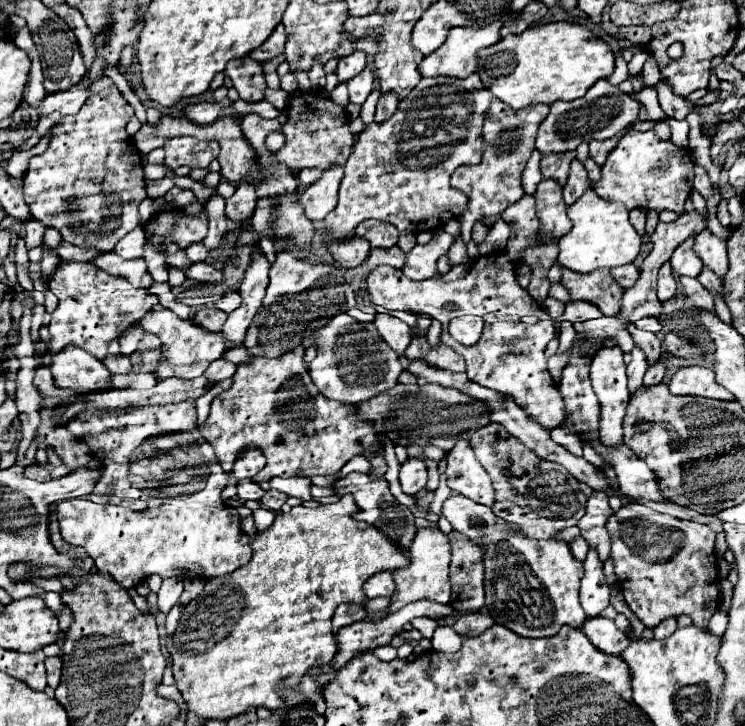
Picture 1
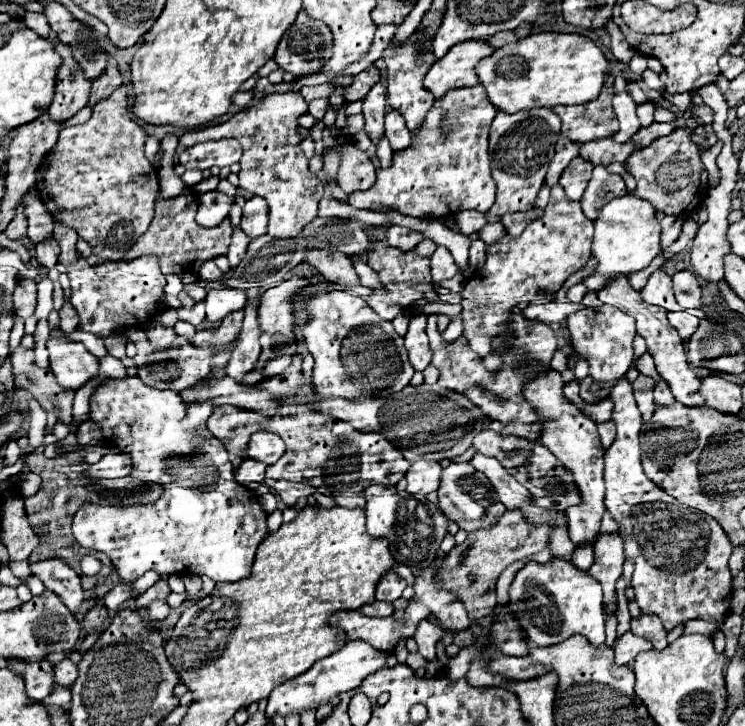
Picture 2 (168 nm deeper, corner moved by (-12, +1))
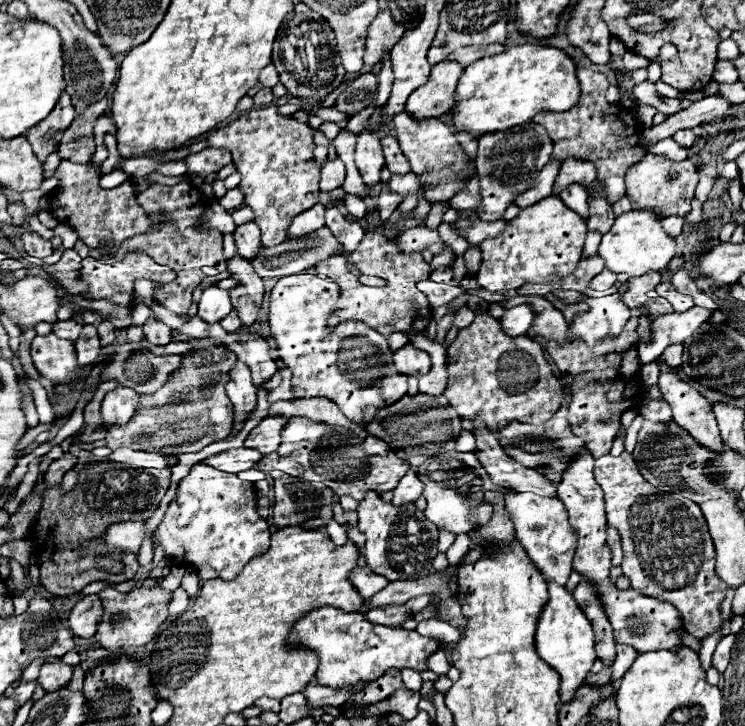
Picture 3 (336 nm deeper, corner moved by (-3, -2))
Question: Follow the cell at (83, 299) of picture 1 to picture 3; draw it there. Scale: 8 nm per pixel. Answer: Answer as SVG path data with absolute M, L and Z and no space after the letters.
M131 252L121 262L113 265L105 264L101 260L95 260L88 256L82 260L81 280L89 282L89 296L91 298L105 298L121 306L129 306L133 300L133 282L137 278L147 278L155 282L171 282L175 278L175 272L171 268L163 268L163 264L157 264L153 258L149 258L143 252Z

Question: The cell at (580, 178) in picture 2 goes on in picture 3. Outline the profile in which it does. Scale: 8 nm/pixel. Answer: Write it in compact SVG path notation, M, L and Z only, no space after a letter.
M571 184L569 188L565 188L559 198L563 200L565 206L569 206L571 210L575 210L583 220L587 220L587 188L581 184Z

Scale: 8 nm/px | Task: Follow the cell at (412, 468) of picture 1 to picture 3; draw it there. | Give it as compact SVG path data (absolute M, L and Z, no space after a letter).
M409 470L409 472L401 478L399 486L393 490L393 500L391 500L391 504L403 506L403 504L415 502L415 500L421 496L421 492L423 492L423 482L419 480L419 476L417 476L415 470Z

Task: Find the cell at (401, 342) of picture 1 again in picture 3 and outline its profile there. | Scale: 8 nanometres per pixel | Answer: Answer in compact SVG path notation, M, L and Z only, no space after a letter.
M407 344L393 354L393 364L395 364L399 374L407 374L407 376L417 374L417 376L421 376L421 374L429 372L431 358L429 358L427 352L417 350L413 344Z

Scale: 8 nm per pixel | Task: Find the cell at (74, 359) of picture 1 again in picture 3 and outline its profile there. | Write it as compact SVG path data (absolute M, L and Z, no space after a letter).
M53 332L33 338L31 356L39 374L55 384L63 382L77 370L77 354L73 342L61 340Z

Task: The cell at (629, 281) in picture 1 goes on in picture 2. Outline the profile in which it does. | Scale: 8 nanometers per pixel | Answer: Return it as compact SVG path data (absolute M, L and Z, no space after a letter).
M662 269L654 271L648 277L648 283L640 289L640 295L650 305L662 307L666 311L680 311L680 307L678 307L678 303L674 299L674 293L672 293L672 279Z

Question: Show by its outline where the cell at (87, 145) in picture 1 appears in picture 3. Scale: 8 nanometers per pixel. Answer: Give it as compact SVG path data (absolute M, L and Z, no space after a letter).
M63 160L57 172L61 176L61 190L51 196L51 212L59 222L75 228L79 238L87 244L89 256L101 260L117 252L123 240L143 234L153 226L153 220L137 204L131 182L125 182L113 190L99 188L99 172L91 164L73 164Z

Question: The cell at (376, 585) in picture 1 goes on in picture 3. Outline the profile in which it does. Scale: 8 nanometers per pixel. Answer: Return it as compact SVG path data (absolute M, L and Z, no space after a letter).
M357 566L355 570L349 572L347 578L351 578L351 584L357 588L357 592L361 594L363 600L369 600L375 592L379 592L381 588L385 588L389 584L387 578L371 572L371 568L367 568L367 566L365 568Z

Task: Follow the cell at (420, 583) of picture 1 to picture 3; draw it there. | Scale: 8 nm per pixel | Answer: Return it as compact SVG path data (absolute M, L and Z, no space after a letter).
M331 606L311 610L303 618L299 618L287 638L287 644L317 652L319 668L315 680L317 684L331 690L353 688L359 682L373 682L389 668L411 668L423 672L427 670L427 658L439 648L435 640L423 638L417 632L371 624L369 620L365 620L363 612L341 612Z

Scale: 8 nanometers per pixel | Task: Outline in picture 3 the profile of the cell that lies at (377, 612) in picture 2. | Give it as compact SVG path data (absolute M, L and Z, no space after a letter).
M385 606L385 608L373 608L365 612L367 620L373 624L383 624L383 626L393 626L399 628L407 618L411 618L411 610L405 606Z

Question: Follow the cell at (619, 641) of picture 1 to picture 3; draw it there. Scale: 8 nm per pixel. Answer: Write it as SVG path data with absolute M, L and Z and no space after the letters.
M617 644L617 658L613 662L613 680L619 680L635 662L635 658L637 658L637 652L631 646Z

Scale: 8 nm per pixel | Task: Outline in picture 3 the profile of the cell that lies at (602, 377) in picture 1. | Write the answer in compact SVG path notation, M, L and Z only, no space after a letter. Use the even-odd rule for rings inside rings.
M623 452L617 458L611 455L597 458L595 460L595 480L605 492L607 522L609 522L609 526L617 528L621 534L623 552L625 552L621 568L623 568L623 574L629 578L631 588L643 592L645 596L669 600L671 604L675 604L675 608L679 610L679 614L683 618L685 630L691 636L695 636L697 640L703 640L703 638L715 634L717 630L721 630L721 626L723 626L721 602L725 600L727 584L723 584L723 580L715 574L715 548L713 548L713 540L707 530L707 522L701 514L701 508L693 500L689 500L681 494L659 494L657 488L641 476L637 462L627 452ZM645 494L655 494L657 498L651 504L641 504L641 498Z

